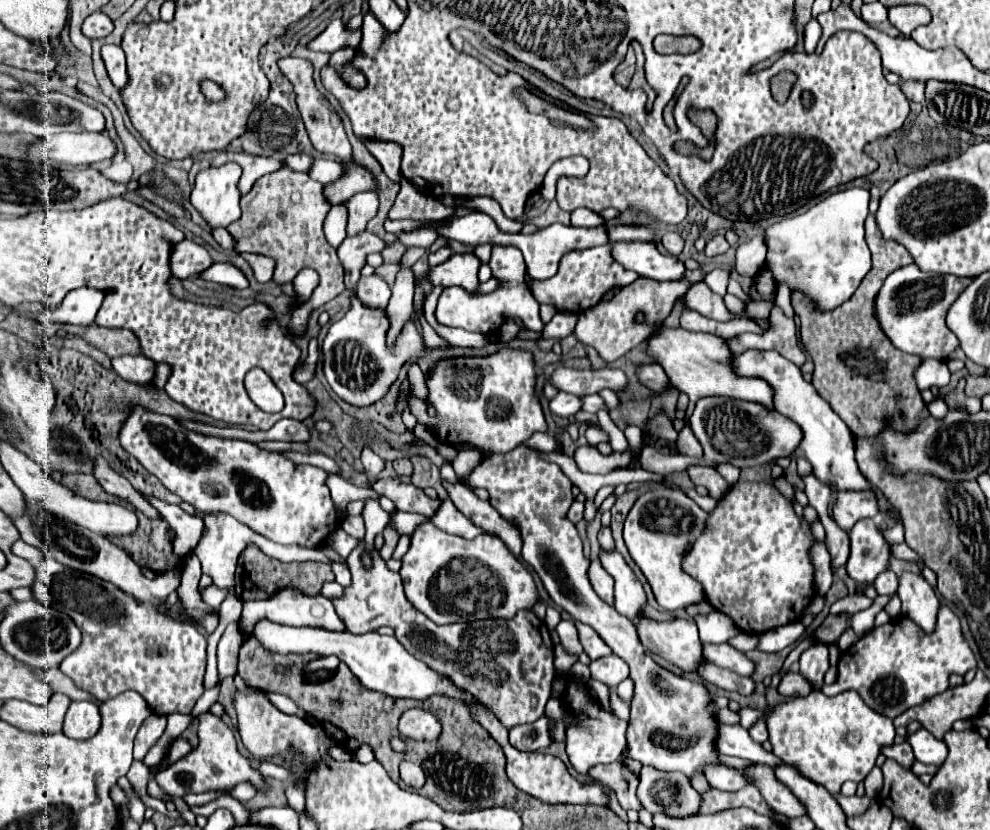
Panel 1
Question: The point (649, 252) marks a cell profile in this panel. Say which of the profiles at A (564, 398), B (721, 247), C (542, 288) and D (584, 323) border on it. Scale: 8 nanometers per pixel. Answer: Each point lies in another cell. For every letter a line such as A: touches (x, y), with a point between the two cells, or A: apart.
A: apart
B: apart
C: touches (623, 263)
D: touches (664, 280)

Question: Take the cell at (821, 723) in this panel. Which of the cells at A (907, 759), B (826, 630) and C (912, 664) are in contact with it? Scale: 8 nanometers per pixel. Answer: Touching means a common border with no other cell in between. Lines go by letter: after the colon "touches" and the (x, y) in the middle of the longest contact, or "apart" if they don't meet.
A: touches (885, 745)
B: apart
C: touches (862, 701)

